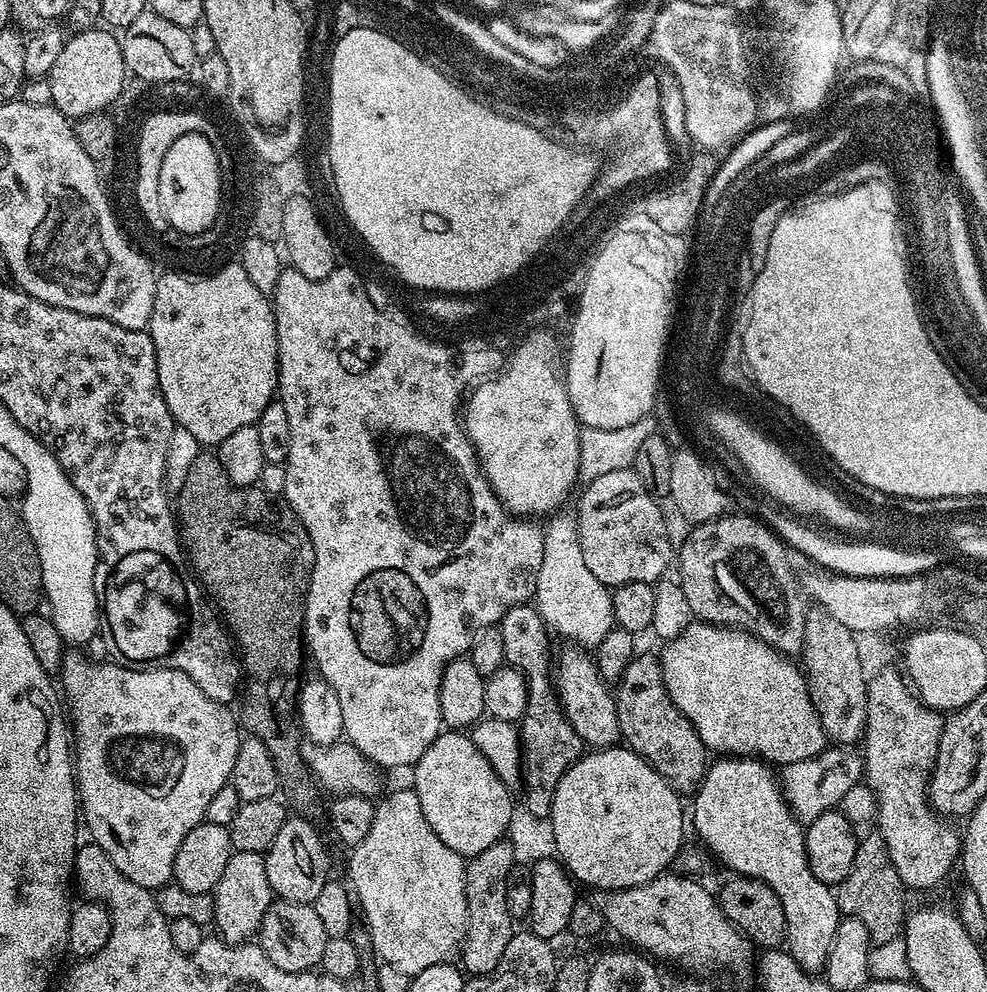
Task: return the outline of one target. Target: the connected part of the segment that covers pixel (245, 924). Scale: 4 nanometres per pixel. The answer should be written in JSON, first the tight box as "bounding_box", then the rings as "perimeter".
{"bounding_box":[214,851,274,944],"perimeter":[[[233,851],[226,870],[214,890],[216,914],[214,925],[219,935],[228,944],[243,944],[251,941],[259,933],[260,923],[266,910],[274,903],[274,893],[266,878],[264,856],[259,852]]]}

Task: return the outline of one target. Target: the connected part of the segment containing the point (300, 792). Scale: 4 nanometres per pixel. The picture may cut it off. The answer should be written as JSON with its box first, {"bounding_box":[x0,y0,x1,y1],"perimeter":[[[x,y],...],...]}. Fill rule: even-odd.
{"bounding_box":[178,450,326,822],"perimeter":[[[204,450],[197,454],[188,466],[188,473],[179,481],[180,504],[178,500],[178,535],[182,541],[182,547],[187,559],[190,561],[191,571],[194,573],[197,581],[202,585],[205,593],[207,593],[209,597],[214,598],[215,607],[218,609],[219,615],[226,621],[227,631],[234,637],[234,644],[238,649],[239,659],[242,661],[242,700],[244,696],[244,705],[241,706],[240,712],[238,711],[239,723],[246,729],[247,735],[256,736],[262,742],[262,746],[266,746],[266,750],[270,750],[270,758],[274,758],[274,770],[278,774],[278,782],[280,783],[279,791],[282,793],[282,796],[284,792],[285,797],[283,796],[283,799],[290,805],[291,811],[295,813],[297,817],[316,822],[319,821],[318,818],[320,815],[322,815],[322,817],[325,815],[326,808],[324,804],[323,806],[320,805],[320,794],[322,794],[322,792],[318,787],[317,781],[314,779],[314,773],[309,761],[306,759],[305,754],[303,756],[303,754],[300,753],[302,729],[300,727],[300,709],[298,707],[298,697],[302,683],[302,675],[300,676],[300,644],[302,648],[302,629],[304,628],[308,587],[312,581],[312,571],[316,565],[316,555],[314,554],[312,539],[304,523],[297,518],[296,513],[293,512],[291,508],[285,506],[283,503],[277,502],[259,486],[243,488],[237,484],[232,484],[226,474],[226,470],[222,470],[219,455],[212,453],[211,456],[208,452],[211,451]]]}

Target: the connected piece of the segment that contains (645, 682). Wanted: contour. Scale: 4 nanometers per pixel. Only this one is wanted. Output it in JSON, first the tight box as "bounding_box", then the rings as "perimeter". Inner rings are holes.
{"bounding_box":[614,655,710,794],"perimeter":[[[633,655],[626,666],[614,695],[618,710],[618,726],[623,743],[644,757],[648,765],[678,794],[695,793],[704,781],[710,763],[709,749],[698,738],[694,726],[674,706],[664,685],[660,661],[655,655]]]}

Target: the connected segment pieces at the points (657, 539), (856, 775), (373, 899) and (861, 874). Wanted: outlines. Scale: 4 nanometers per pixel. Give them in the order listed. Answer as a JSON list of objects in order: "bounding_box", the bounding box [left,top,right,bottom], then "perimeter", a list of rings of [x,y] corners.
[{"bounding_box":[578,467,674,586],"perimeter":[[[631,467],[622,470],[610,470],[610,474],[596,476],[587,481],[588,489],[580,500],[578,523],[580,526],[580,545],[582,558],[586,558],[586,567],[590,574],[598,578],[605,586],[619,586],[630,582],[646,582],[655,585],[665,575],[668,567],[674,564],[674,544],[668,537],[668,524],[664,521],[661,501],[648,491],[642,478]]]},{"bounding_box":[782,746,866,824],"perimeter":[[[828,746],[814,758],[783,765],[782,791],[797,820],[813,824],[824,812],[833,811],[850,786],[861,783],[866,771],[863,755],[848,746]]]},{"bounding_box":[350,789,467,976],"perimeter":[[[415,789],[396,790],[381,803],[378,802],[366,838],[353,847],[350,854],[350,878],[366,916],[364,922],[371,934],[373,951],[380,954],[379,959],[411,976],[430,966],[453,961],[463,945],[464,933],[467,931],[466,864],[463,857],[450,850],[434,834],[422,814]]]},{"bounding_box":[834,830,906,945],"perimeter":[[[872,830],[869,836],[861,835],[856,845],[854,866],[850,874],[838,885],[834,895],[841,917],[862,922],[870,934],[873,945],[893,943],[901,935],[906,923],[904,912],[906,886],[888,853],[886,842],[879,831]]]}]

